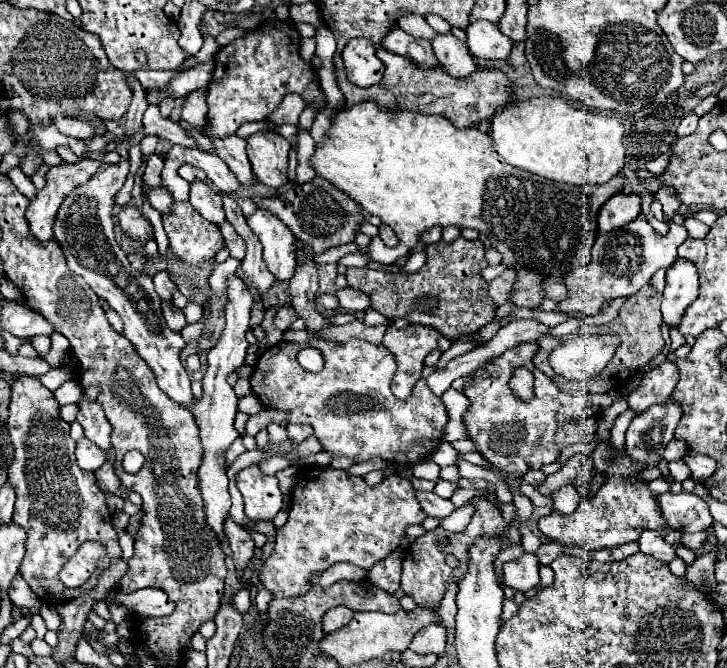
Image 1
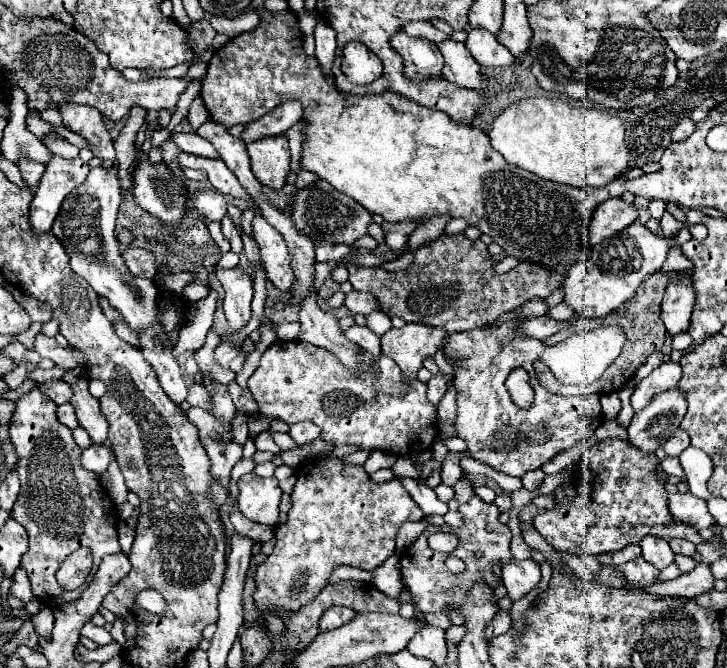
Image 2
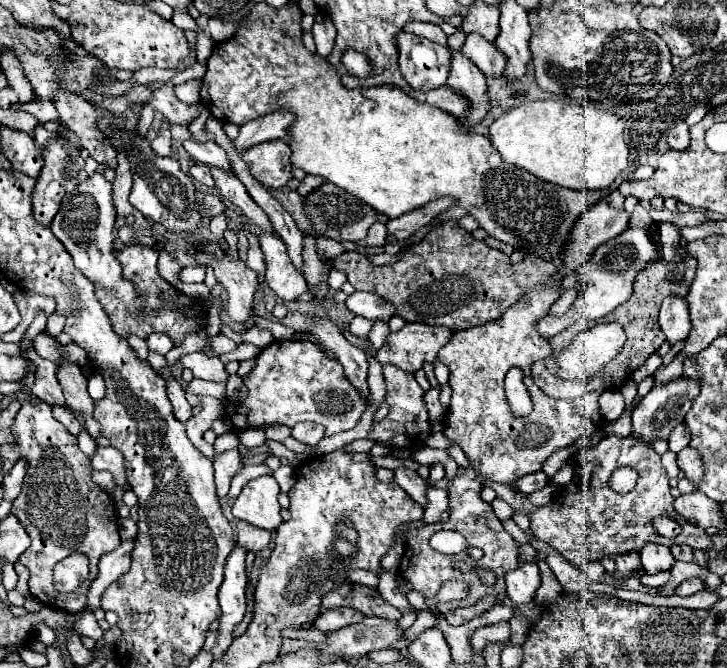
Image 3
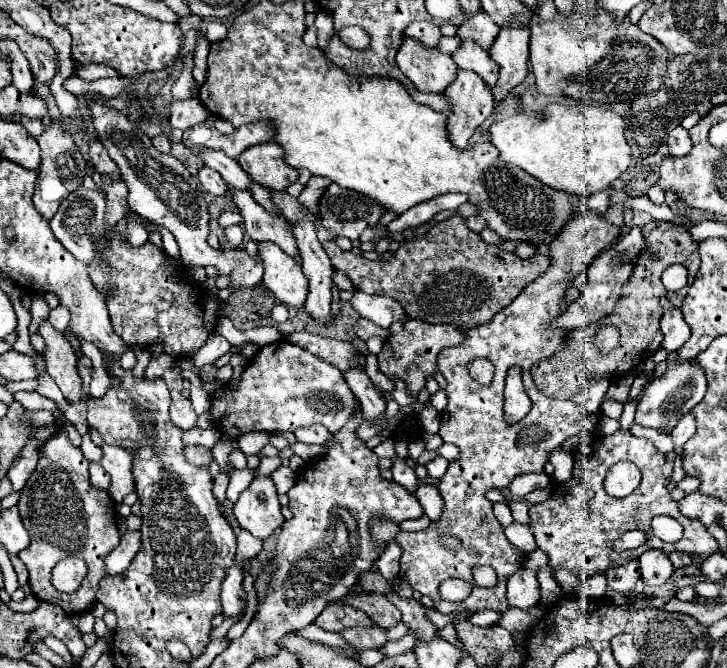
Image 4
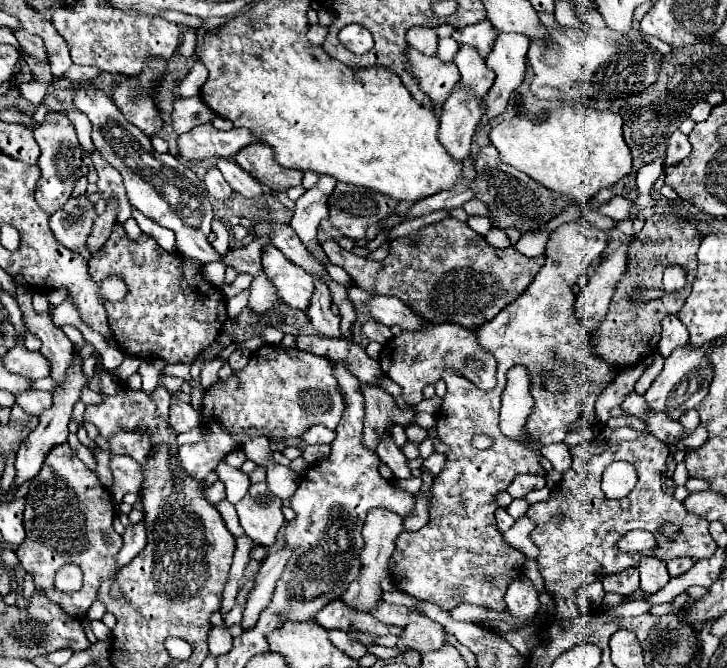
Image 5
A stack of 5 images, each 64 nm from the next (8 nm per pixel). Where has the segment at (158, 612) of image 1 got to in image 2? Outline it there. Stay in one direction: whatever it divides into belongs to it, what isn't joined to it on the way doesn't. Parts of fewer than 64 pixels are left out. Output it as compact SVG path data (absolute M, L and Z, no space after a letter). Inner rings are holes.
M152 590L142 592L142 594L138 596L138 604L140 604L142 608L148 608L150 612L164 612L164 600L162 600L156 592L152 592Z

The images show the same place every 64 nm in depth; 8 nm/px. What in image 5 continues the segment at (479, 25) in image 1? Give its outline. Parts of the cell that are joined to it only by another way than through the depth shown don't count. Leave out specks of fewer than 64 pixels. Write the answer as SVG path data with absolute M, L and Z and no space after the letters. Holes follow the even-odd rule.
M462 46L454 58L454 64L460 70L458 84L468 88L476 98L486 96L486 92L490 90L490 84L494 82L494 72L486 68L484 60L478 60L478 52Z

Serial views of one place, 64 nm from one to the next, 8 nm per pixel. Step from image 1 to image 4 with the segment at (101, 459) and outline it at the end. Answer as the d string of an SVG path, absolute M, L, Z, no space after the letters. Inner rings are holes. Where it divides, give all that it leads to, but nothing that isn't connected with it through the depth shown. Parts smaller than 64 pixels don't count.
M102 444L104 458L100 466L110 474L110 496L120 504L122 498L130 492L134 492L134 476L132 476L132 456L122 450L120 446L112 444Z

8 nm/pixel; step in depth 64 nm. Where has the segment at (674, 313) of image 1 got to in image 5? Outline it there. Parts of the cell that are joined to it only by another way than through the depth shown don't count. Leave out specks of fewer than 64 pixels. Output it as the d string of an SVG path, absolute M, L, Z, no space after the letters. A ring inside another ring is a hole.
M666 316L666 320L662 320L662 338L658 342L658 352L660 356L670 356L670 352L678 346L686 346L688 344L688 332L686 326L676 318L676 316Z

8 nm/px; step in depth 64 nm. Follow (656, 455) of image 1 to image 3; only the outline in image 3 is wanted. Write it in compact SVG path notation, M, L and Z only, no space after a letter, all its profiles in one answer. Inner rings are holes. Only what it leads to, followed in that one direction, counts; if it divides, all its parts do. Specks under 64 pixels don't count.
M678 376L666 384L656 384L638 404L638 408L632 412L632 432L634 436L638 436L640 440L646 440L648 444L652 444L656 438L668 440L670 432L684 422L686 412L692 406L692 400L700 394L700 382L692 380L688 376Z

